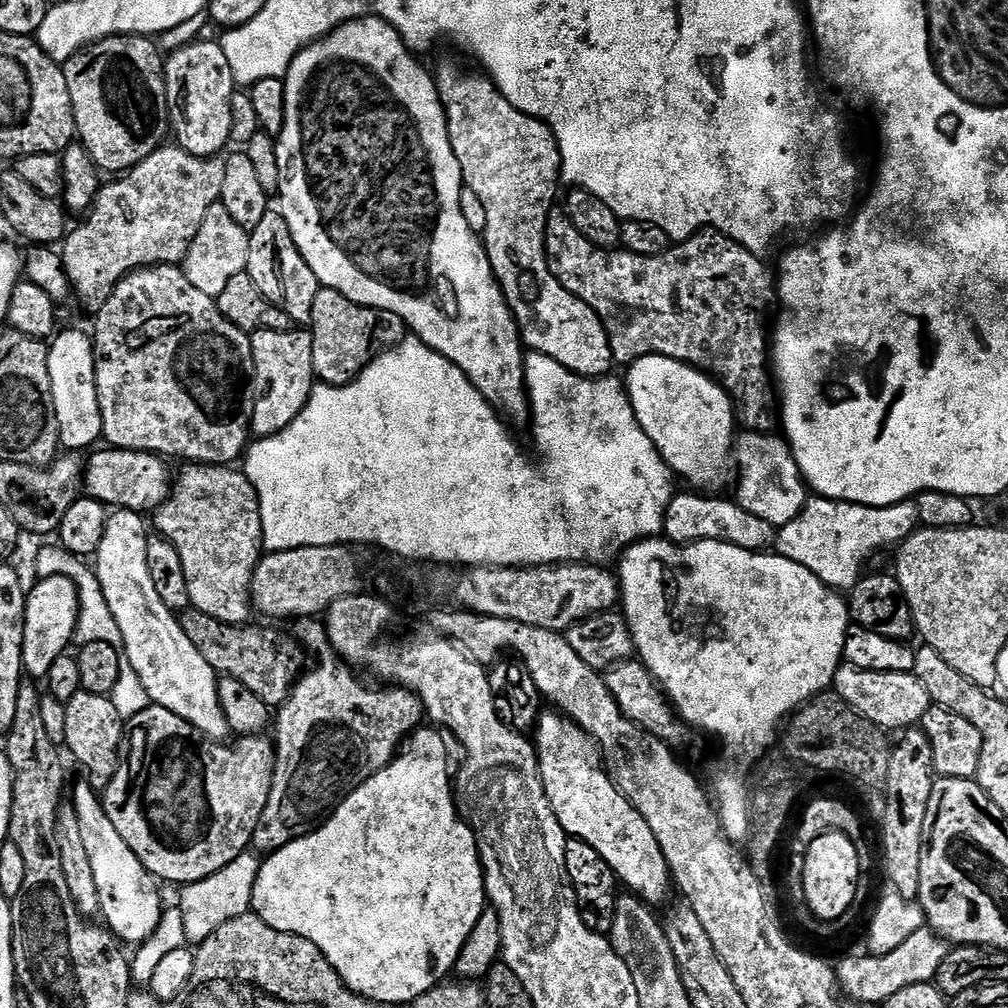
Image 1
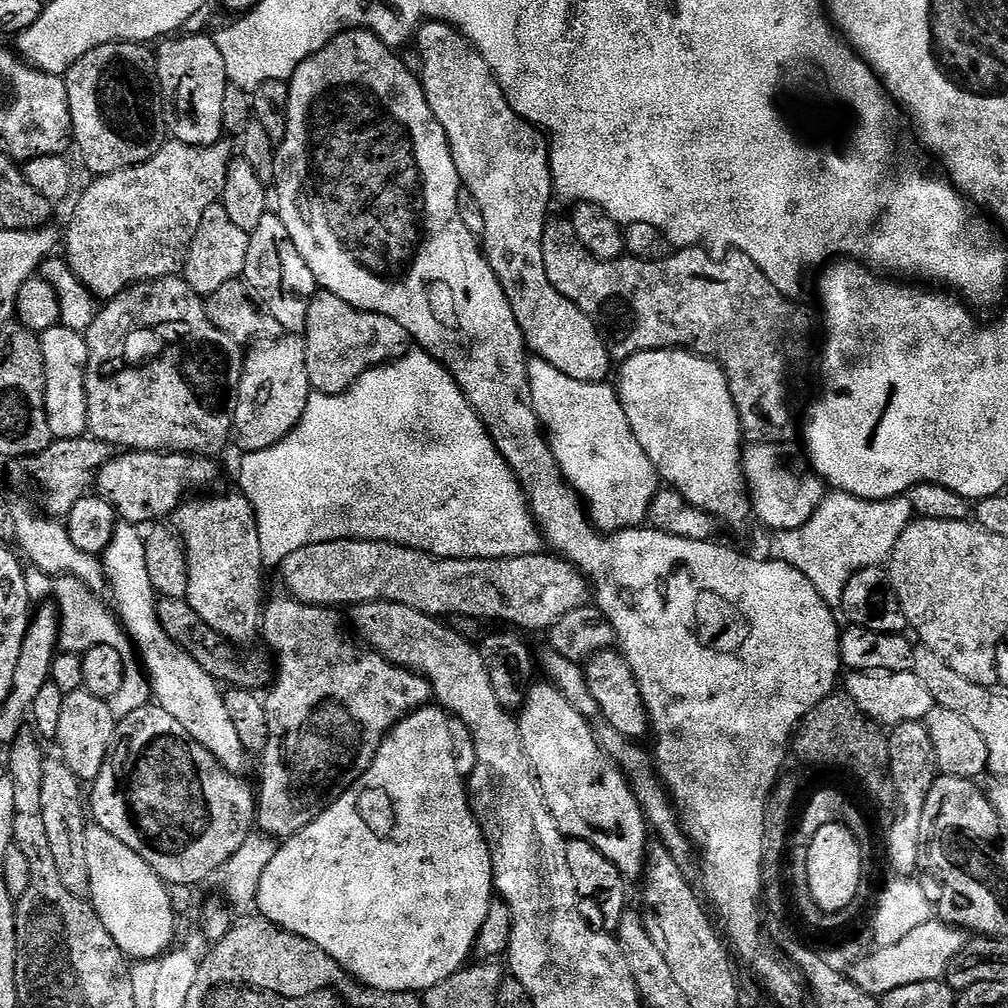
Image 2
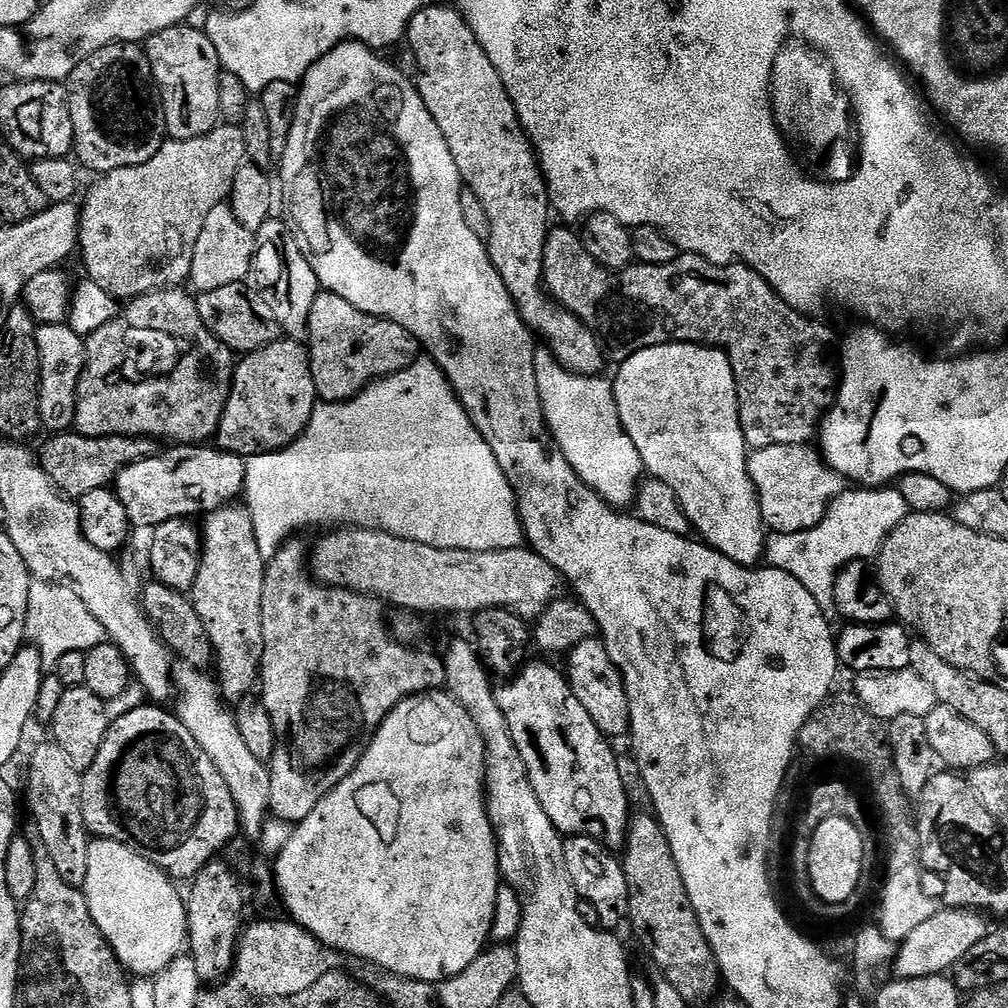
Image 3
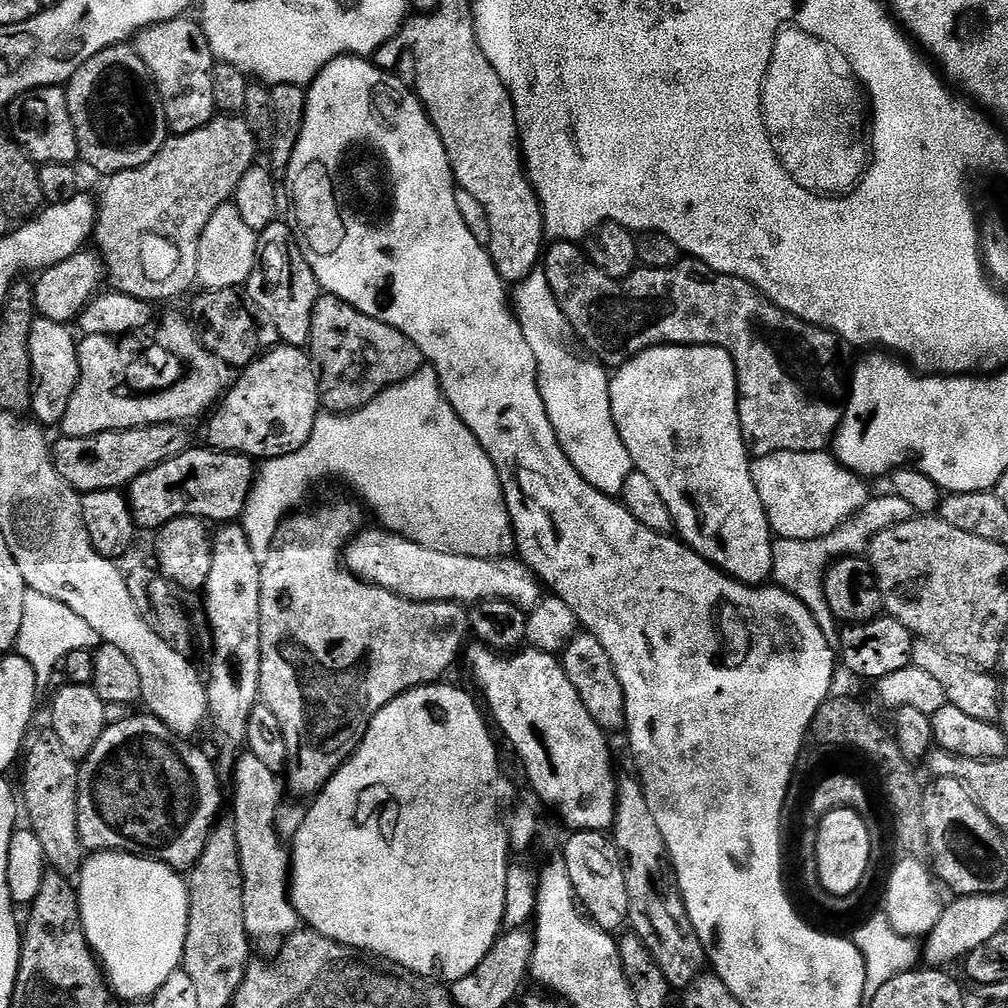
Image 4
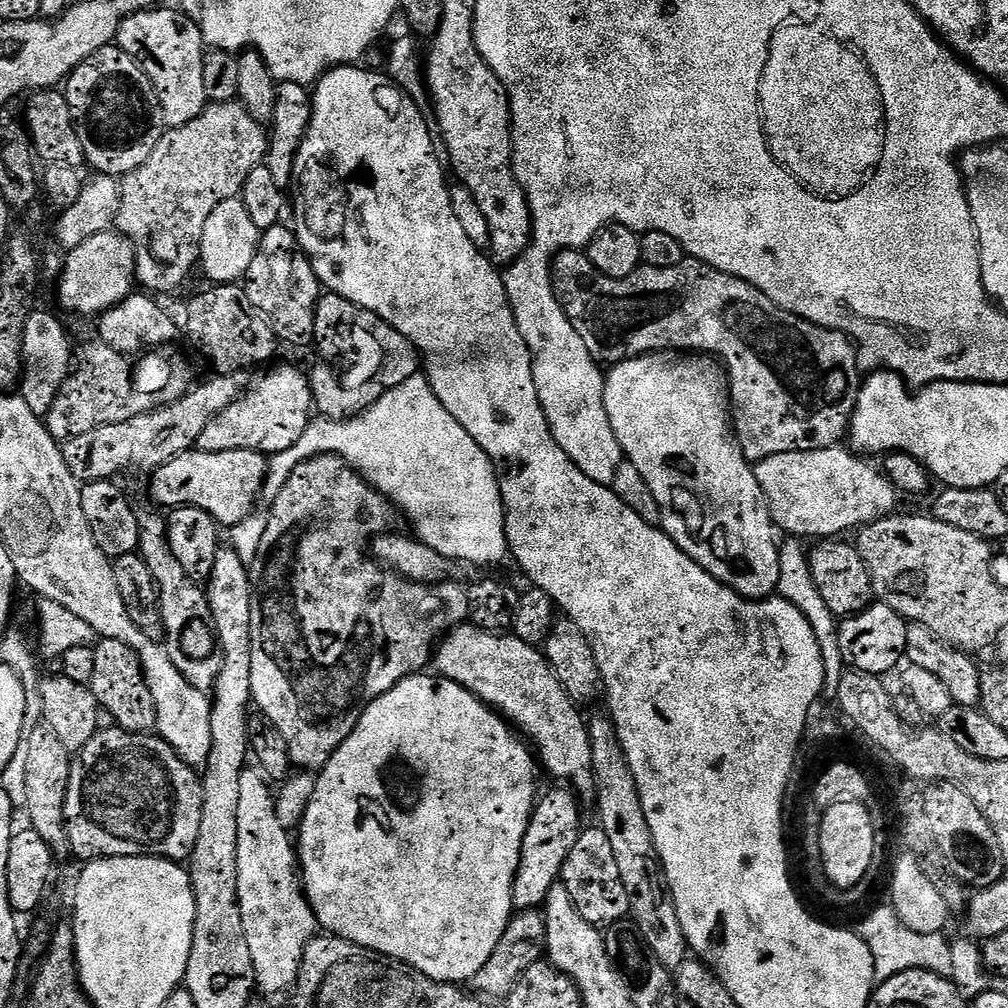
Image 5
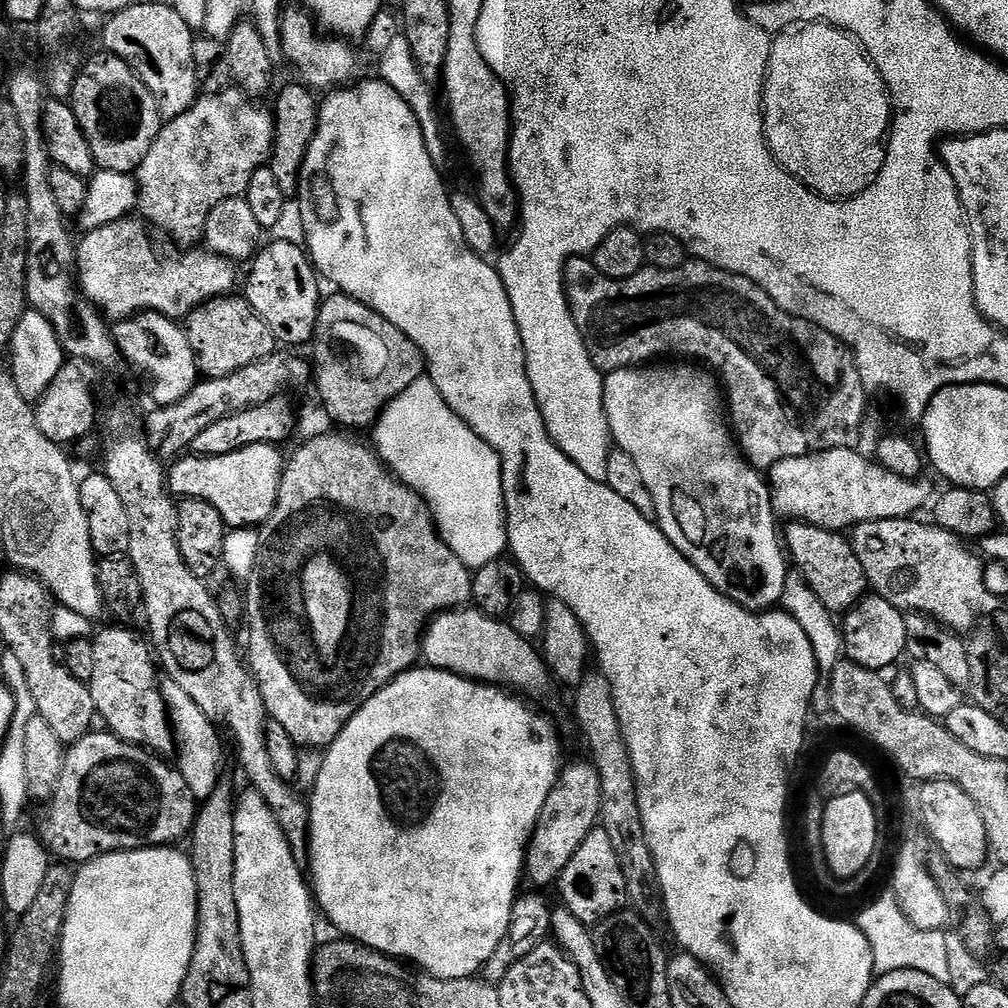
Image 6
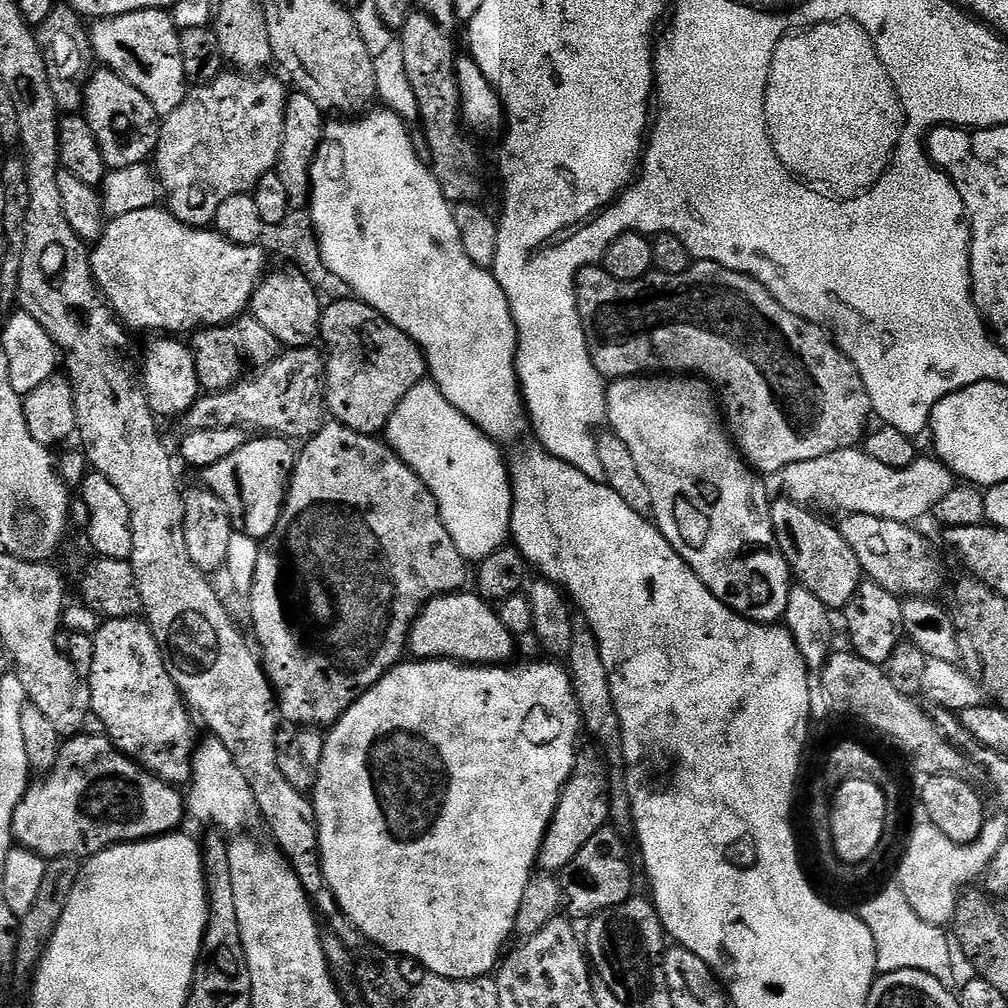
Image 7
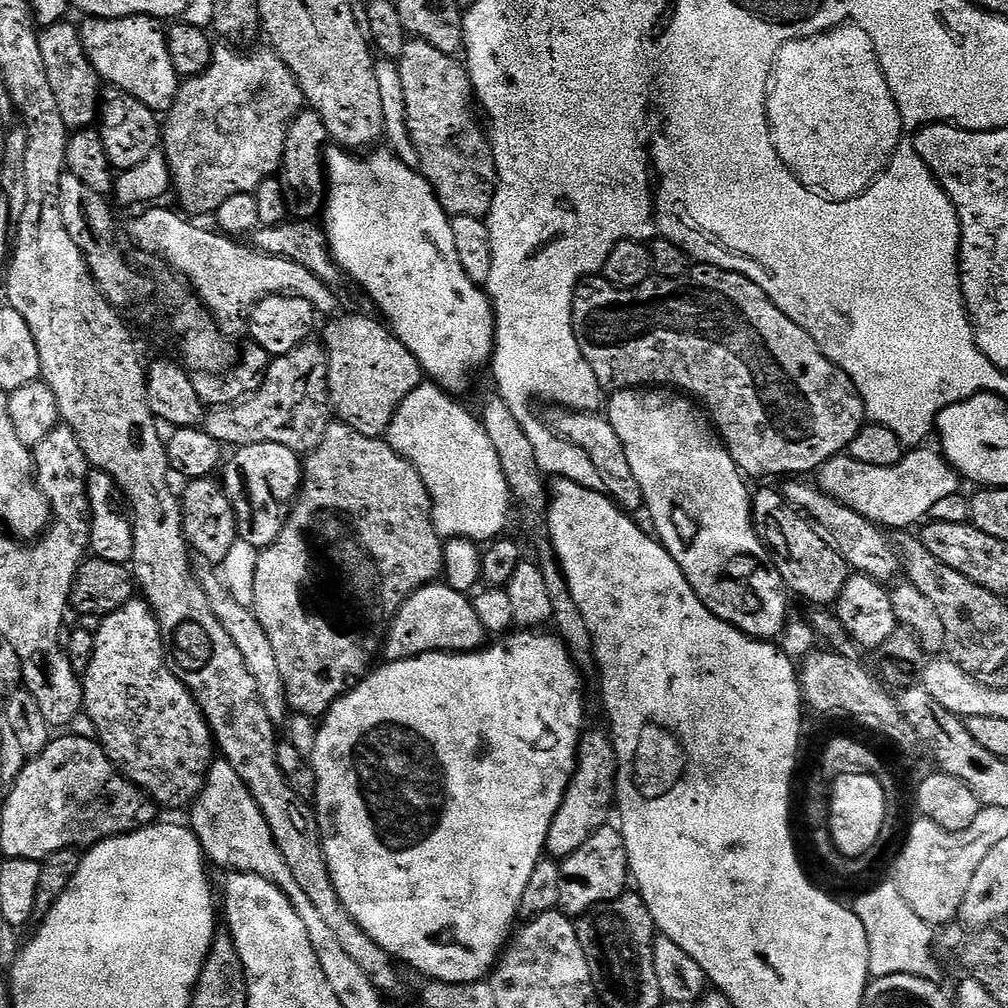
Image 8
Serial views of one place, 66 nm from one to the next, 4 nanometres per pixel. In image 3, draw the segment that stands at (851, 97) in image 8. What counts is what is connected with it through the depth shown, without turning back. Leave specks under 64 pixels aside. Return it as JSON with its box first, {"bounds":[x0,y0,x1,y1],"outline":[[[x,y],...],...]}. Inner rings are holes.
{"bounds":[770,42,858,184],"outline":[[[796,42],[793,45],[793,48],[792,45],[786,46],[780,51],[772,71],[770,95],[776,125],[791,141],[794,148],[796,143],[797,153],[800,151],[810,163],[820,167],[821,177],[827,178],[834,184],[844,184],[856,173],[858,167],[858,129],[854,123],[852,99],[836,80],[836,71],[832,69],[829,57],[803,42]]]}

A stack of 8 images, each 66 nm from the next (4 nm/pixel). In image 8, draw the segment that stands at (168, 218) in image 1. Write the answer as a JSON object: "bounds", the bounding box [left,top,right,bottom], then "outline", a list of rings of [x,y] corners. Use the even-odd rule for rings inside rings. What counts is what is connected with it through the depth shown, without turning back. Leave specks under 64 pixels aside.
{"bounds":[162,46,305,218],"outline":[[[265,46],[257,52],[217,47],[209,68],[181,83],[176,105],[166,113],[166,123],[162,128],[162,149],[168,157],[171,187],[180,199],[179,207],[192,218],[211,217],[226,198],[234,198],[234,194],[255,193],[261,182],[273,179],[284,163],[290,122],[296,119],[296,113],[305,104],[294,74],[271,47]]]}

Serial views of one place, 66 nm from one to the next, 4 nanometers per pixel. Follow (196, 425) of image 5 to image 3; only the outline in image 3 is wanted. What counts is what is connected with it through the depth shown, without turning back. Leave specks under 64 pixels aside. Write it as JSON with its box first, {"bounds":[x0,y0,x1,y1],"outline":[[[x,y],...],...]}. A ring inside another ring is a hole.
{"bounds":[38,430,158,498],"outline":[[[69,430],[53,435],[51,439],[44,449],[39,449],[38,459],[57,490],[69,498],[79,498],[90,494],[90,490],[109,487],[115,481],[116,475],[128,464],[145,460],[158,452],[157,441],[147,436],[81,436],[79,432]]]}

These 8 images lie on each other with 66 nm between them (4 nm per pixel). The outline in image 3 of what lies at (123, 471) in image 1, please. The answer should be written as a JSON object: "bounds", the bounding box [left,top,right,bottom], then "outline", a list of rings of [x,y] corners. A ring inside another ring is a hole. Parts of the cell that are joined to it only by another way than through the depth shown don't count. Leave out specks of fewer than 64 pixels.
{"bounds":[114,446,246,530],"outline":[[[216,446],[169,448],[172,448],[169,452],[161,451],[145,460],[128,464],[116,475],[114,491],[122,506],[126,506],[133,529],[151,530],[162,526],[162,522],[200,518],[241,499],[246,478],[245,457]]]}

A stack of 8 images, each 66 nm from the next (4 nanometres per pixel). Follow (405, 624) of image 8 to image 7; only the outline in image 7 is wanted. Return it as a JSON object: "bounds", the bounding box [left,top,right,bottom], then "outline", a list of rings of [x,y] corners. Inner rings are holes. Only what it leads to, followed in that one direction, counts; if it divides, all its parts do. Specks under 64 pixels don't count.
{"bounds":[407,591,517,666],"outline":[[[468,591],[434,598],[416,615],[408,631],[407,651],[411,655],[413,652],[417,661],[450,660],[469,666],[504,666],[513,659],[517,641],[506,630],[497,609],[475,591]]]}

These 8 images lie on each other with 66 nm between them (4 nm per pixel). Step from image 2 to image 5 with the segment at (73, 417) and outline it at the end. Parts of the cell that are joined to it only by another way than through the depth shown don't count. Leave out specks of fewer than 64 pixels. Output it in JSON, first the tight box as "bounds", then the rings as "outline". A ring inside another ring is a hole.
{"bounds":[18,310,74,418],"outline":[[[33,310],[30,318],[26,318],[26,330],[22,338],[22,379],[18,392],[23,396],[26,406],[30,406],[34,414],[44,418],[70,375],[74,364],[74,348],[72,352],[63,322],[48,312],[40,311]]]}

